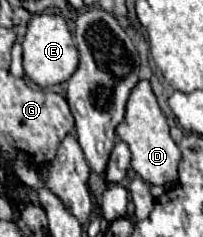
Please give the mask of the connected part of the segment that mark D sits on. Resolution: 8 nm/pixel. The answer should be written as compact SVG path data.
M140 80L134 86L134 90L128 98L128 104L126 104L126 116L118 124L116 134L118 134L120 140L124 140L130 146L130 150L132 150L132 170L142 180L146 180L148 184L154 184L154 186L164 186L164 184L176 182L178 162L182 160L182 152L170 136L166 116L162 114L148 80Z

